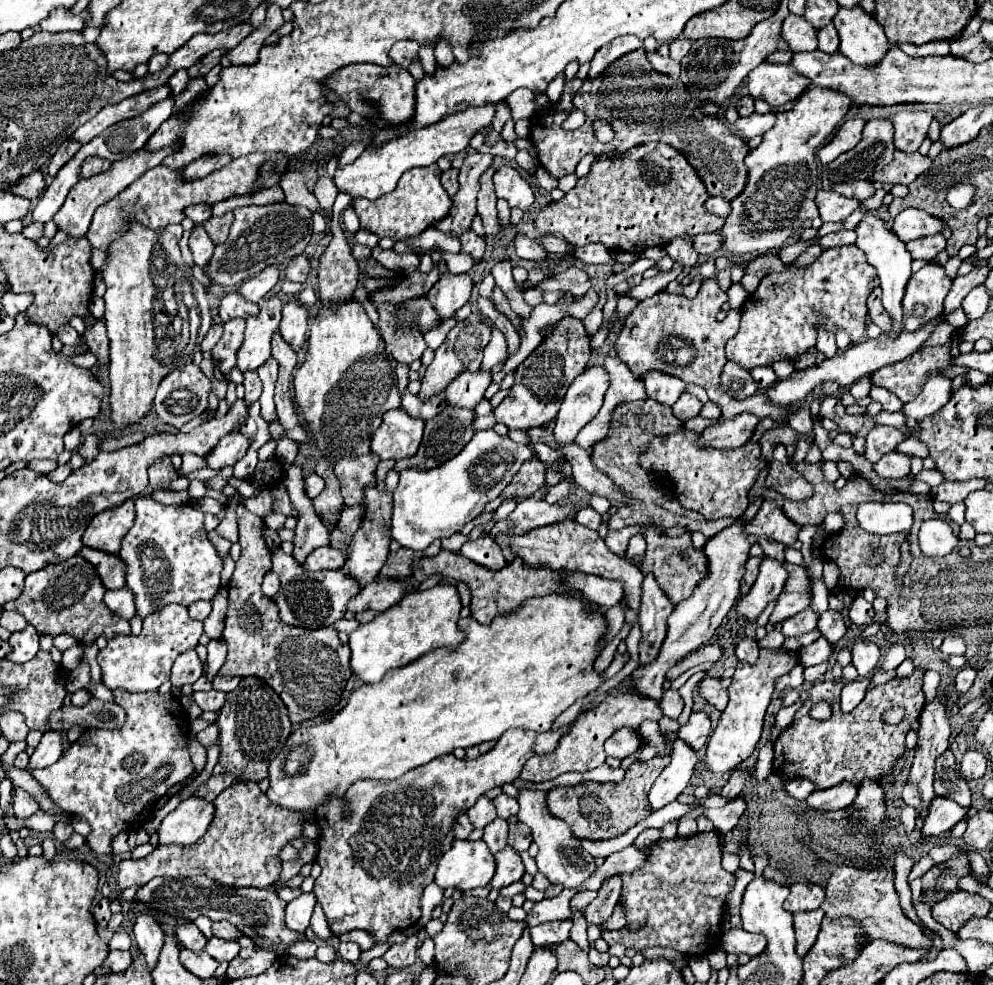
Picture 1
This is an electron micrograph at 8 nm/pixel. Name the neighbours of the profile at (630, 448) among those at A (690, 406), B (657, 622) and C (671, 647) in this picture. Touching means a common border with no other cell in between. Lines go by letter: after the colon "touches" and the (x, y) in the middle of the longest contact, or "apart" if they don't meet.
A: touches (676, 415)
B: apart
C: touches (720, 531)

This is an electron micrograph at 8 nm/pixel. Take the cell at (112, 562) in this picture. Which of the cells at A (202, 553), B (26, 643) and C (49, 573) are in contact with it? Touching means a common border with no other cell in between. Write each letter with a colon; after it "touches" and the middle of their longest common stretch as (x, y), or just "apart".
A: touches (126, 569)
B: apart
C: touches (94, 568)

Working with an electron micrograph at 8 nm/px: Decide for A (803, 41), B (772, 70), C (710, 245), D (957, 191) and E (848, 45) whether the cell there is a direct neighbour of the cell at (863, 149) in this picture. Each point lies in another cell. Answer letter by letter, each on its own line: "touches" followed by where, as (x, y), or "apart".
A: apart
B: apart
C: apart
D: apart
E: apart

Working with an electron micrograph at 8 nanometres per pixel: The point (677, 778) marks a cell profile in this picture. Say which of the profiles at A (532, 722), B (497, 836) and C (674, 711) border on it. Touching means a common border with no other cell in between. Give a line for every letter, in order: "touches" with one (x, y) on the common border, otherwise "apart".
A: apart
B: apart
C: apart

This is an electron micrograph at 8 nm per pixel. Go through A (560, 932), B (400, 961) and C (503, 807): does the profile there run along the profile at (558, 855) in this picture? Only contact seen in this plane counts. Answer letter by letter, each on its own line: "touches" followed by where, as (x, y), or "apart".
A: apart
B: apart
C: touches (518, 806)

